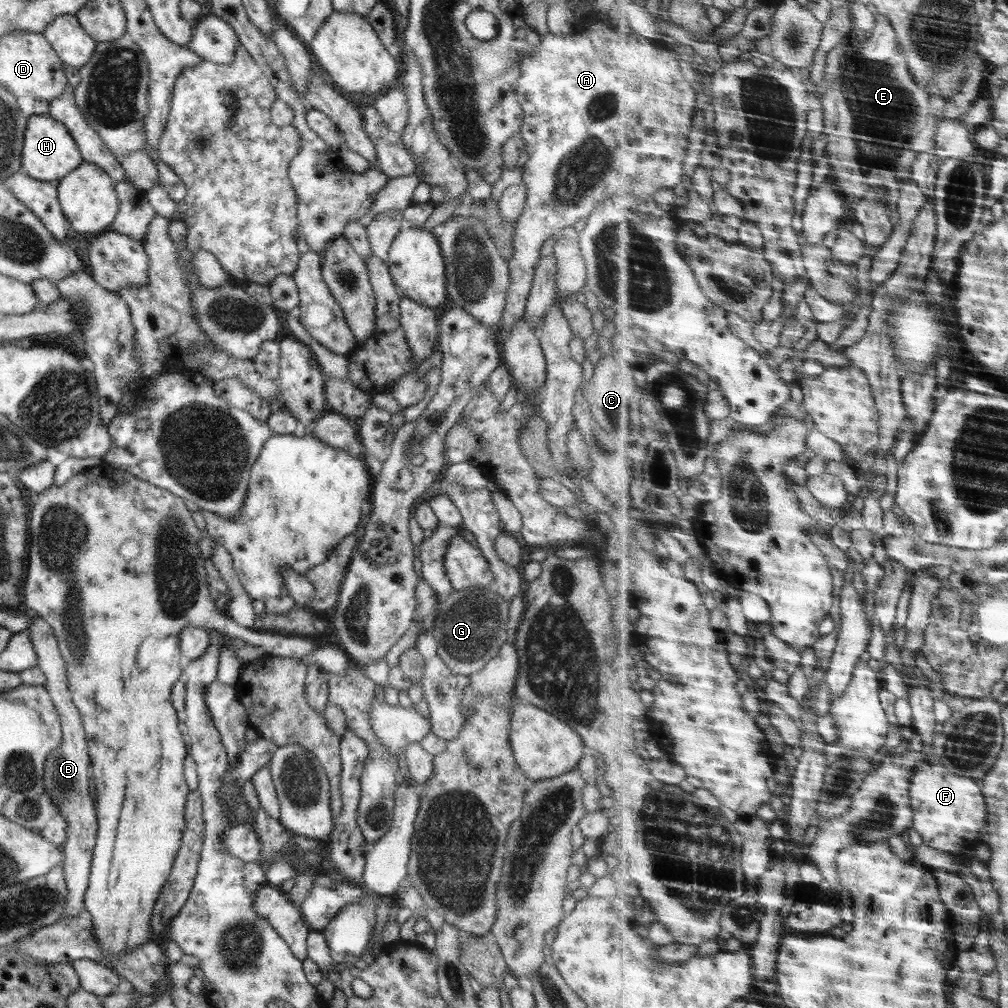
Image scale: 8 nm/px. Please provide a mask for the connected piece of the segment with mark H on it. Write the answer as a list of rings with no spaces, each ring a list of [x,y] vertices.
[[[32,114],[28,118],[22,157],[21,170],[26,175],[48,183],[56,183],[82,164],[83,158],[76,141],[66,129],[66,126],[47,114]]]

